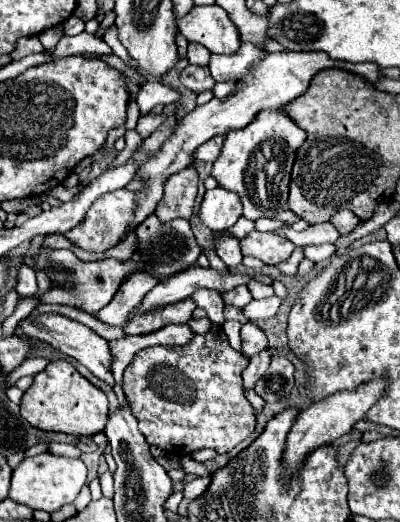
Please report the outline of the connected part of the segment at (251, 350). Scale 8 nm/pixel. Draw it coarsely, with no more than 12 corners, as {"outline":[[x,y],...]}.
{"outline":[[250,322],[242,326],[242,354],[256,356],[268,346],[264,332]]}

